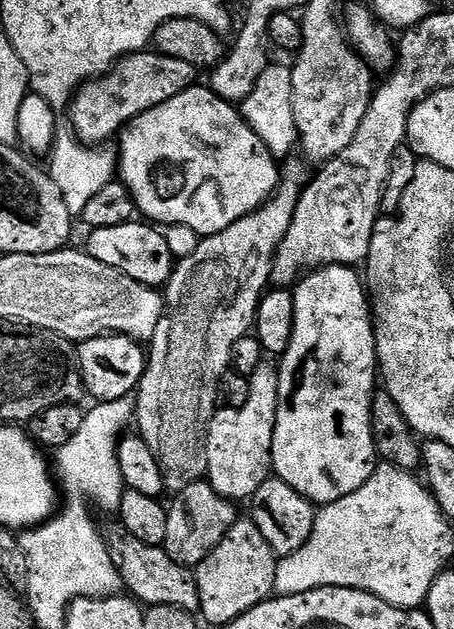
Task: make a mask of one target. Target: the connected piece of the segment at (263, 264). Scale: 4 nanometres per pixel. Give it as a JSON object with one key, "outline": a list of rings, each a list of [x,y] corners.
{"outline":[[[297,156],[290,157],[281,170],[277,191],[263,206],[231,224],[231,228],[202,237],[199,248],[195,248],[191,256],[180,259],[173,267],[173,275],[163,290],[165,316],[161,318],[148,347],[147,369],[141,385],[135,391],[135,426],[141,429],[138,430],[139,436],[147,448],[151,448],[163,472],[166,491],[186,490],[207,475],[209,425],[219,409],[221,381],[225,374],[230,373],[235,344],[239,344],[239,340],[254,329],[257,309],[271,286],[277,250],[287,236],[287,228],[291,228],[295,208],[310,177],[311,170]]]}

